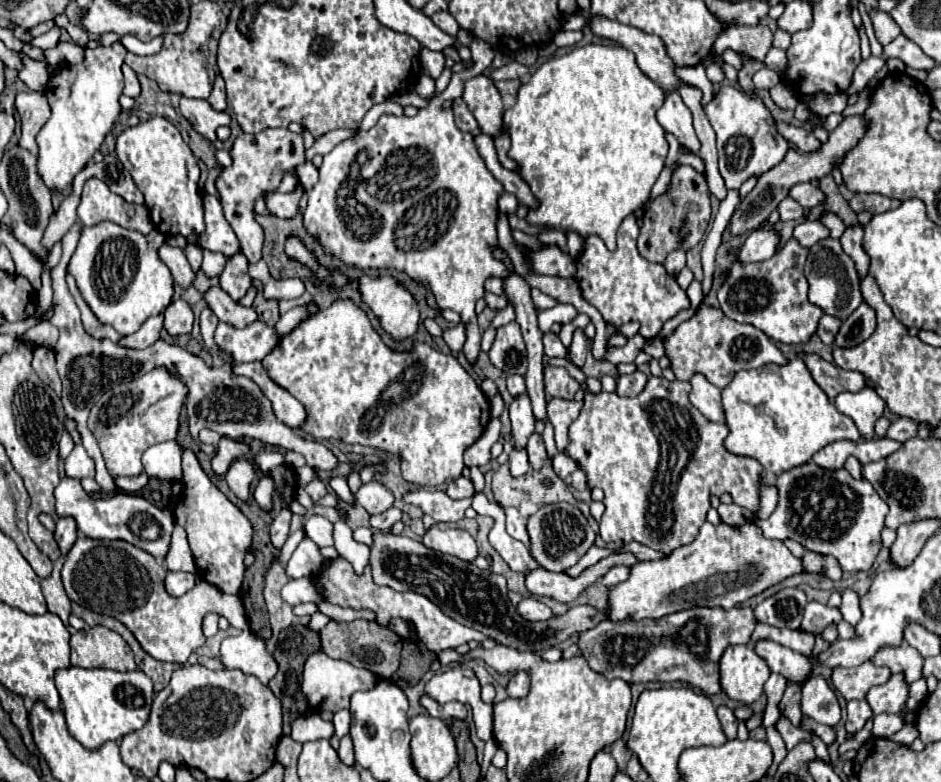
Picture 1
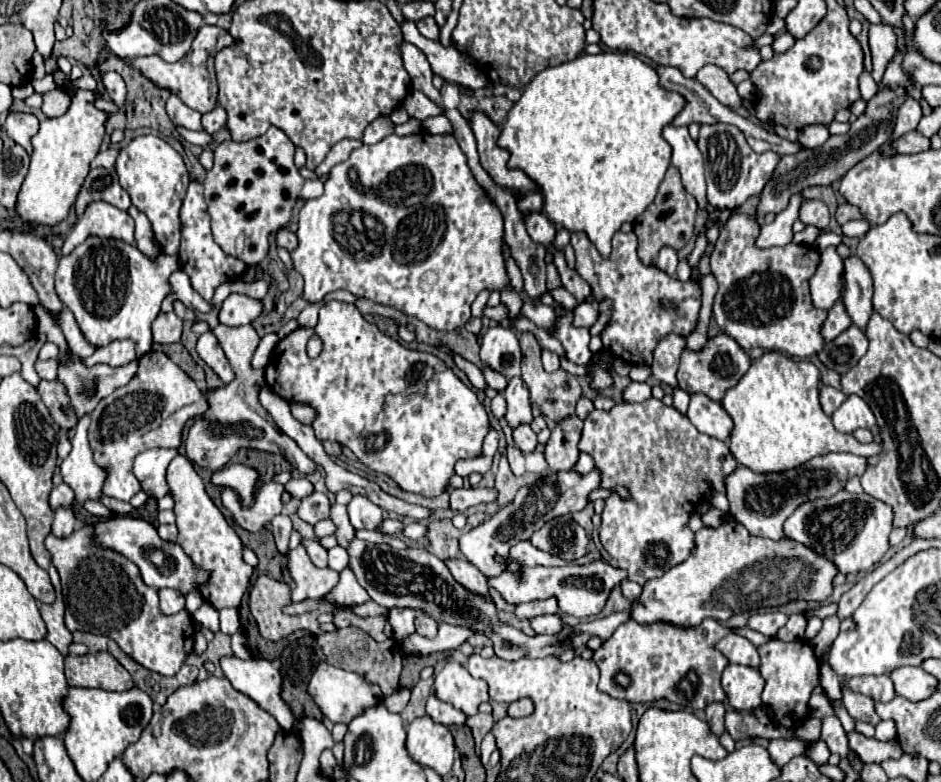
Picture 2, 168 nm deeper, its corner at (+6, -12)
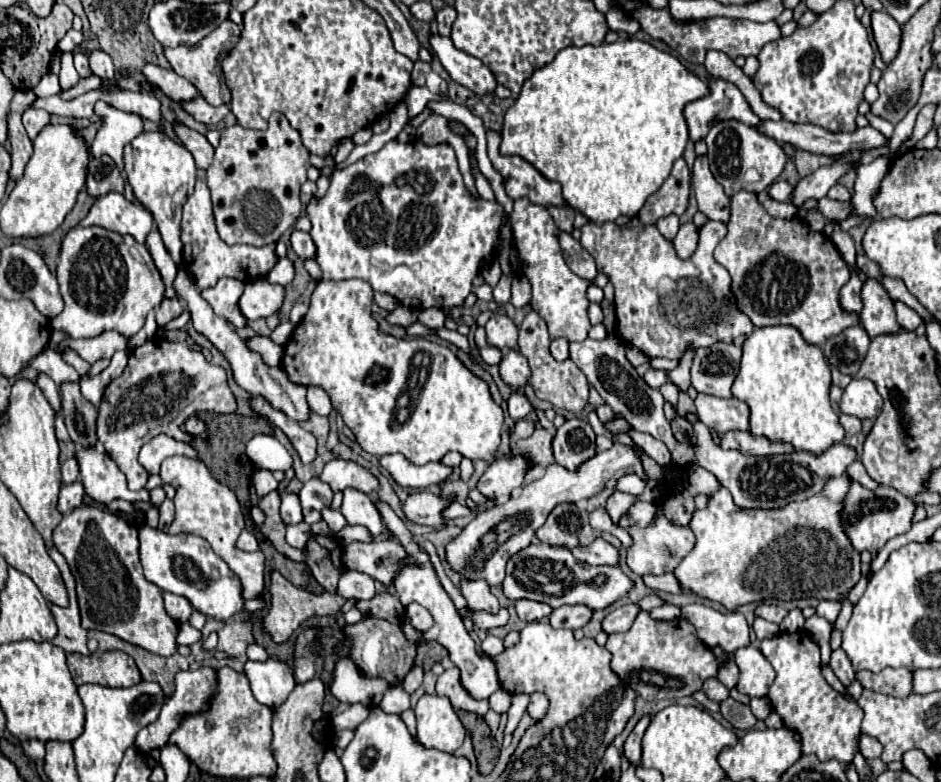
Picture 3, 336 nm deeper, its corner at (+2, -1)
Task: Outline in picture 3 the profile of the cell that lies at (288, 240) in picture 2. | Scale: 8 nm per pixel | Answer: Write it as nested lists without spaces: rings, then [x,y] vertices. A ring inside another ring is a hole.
[[[293,230],[291,234],[291,248],[299,258],[313,258],[313,240],[309,238],[307,232]]]

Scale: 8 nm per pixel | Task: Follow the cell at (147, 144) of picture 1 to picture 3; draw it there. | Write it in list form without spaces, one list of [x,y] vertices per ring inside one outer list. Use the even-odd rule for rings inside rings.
[[[141,132],[133,142],[125,146],[125,174],[135,192],[135,198],[153,214],[165,248],[169,250],[173,260],[181,264],[182,207],[193,193],[186,192],[185,188],[193,188],[196,183],[196,165],[191,152],[163,132]]]

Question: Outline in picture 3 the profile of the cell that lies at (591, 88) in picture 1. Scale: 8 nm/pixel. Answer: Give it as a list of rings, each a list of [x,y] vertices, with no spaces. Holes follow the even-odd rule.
[[[617,40],[613,44],[605,42],[605,44],[599,44],[599,46],[581,46],[581,48],[571,46],[571,48],[563,48],[555,56],[553,62],[537,68],[531,74],[531,78],[525,80],[519,98],[507,110],[505,126],[501,130],[501,136],[503,136],[501,154],[505,154],[505,156],[507,154],[521,156],[529,164],[533,164],[545,178],[559,182],[563,186],[563,200],[565,200],[565,204],[571,206],[573,210],[579,210],[583,216],[587,216],[587,220],[591,220],[591,222],[601,226],[605,222],[617,220],[621,214],[635,216],[641,210],[641,206],[645,204],[647,196],[655,194],[661,188],[661,184],[665,182],[665,178],[671,172],[673,162],[683,156],[683,150],[685,150],[687,140],[689,140],[687,124],[685,124],[685,118],[683,118],[683,108],[685,108],[685,104],[697,100],[697,98],[703,98],[707,94],[709,94],[709,88],[707,88],[705,80],[701,80],[699,76],[687,72],[685,66],[673,54],[661,52],[661,50],[657,50],[655,46],[651,46],[651,44],[643,42],[643,40]]]

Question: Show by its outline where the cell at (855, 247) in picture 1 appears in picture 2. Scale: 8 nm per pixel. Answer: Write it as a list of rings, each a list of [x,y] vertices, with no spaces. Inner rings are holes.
[[[849,257],[845,259],[845,271],[847,271],[847,285],[845,285],[845,309],[853,323],[865,331],[865,325],[869,317],[873,315],[873,279],[863,265],[861,259]]]

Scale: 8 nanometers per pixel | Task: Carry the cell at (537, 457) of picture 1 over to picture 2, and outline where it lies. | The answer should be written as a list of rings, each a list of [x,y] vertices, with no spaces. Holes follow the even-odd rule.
[[[521,423],[521,425],[517,425],[517,427],[513,429],[513,441],[515,441],[515,445],[517,445],[523,453],[531,453],[531,451],[535,449],[535,445],[537,445],[537,435],[535,435],[535,431],[531,429],[531,425]]]

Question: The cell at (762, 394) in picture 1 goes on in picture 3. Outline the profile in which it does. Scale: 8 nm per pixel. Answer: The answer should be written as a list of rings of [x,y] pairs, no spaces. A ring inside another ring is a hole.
[[[767,326],[761,330],[753,330],[753,334],[745,340],[741,370],[733,382],[731,392],[735,398],[743,400],[749,406],[749,432],[753,436],[765,436],[769,442],[785,442],[791,444],[795,450],[821,454],[829,446],[845,438],[845,430],[839,422],[839,416],[829,402],[829,386],[831,368],[817,346],[807,344],[799,330],[795,330],[793,326]]]

